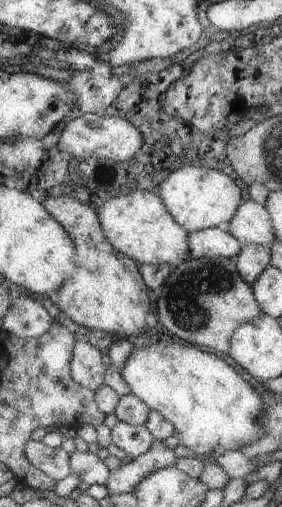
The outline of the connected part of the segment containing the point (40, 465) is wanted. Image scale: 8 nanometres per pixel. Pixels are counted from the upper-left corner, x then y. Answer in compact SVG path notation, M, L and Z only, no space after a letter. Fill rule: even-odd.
M28 439L23 446L23 456L33 468L37 468L53 482L59 482L70 474L69 456L59 447L51 448L45 446L41 441Z

